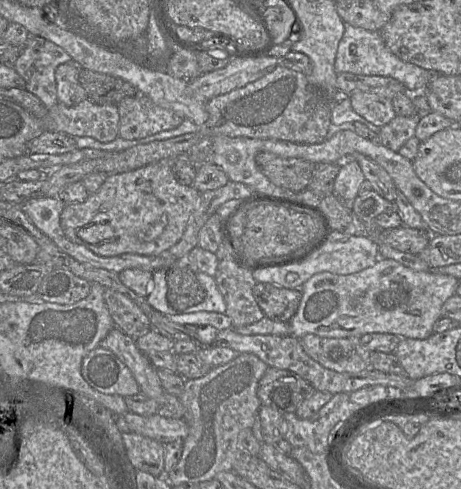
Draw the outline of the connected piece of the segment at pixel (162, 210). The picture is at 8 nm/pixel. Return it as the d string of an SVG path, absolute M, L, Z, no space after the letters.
M167 160L110 174L100 189L81 203L65 205L60 221L65 236L104 257L133 253L161 255L182 237L201 193L181 184Z

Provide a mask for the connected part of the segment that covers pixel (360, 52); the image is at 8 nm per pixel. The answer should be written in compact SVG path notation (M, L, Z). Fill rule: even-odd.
M344 23L344 34L339 42L335 58L335 71L365 76L391 77L402 83L410 94L419 93L434 76L433 72L405 62L394 55L386 46L380 31L368 31Z

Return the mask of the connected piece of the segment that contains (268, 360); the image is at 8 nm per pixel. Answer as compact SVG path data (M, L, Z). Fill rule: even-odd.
M233 328L217 332L212 346L231 348L239 353L252 353L260 358L270 367L292 371L308 381L317 391L337 393L351 393L369 385L383 385L385 387L396 387L408 389L416 381L405 374L385 373L368 368L361 372L337 372L322 366L312 359L303 349L300 339L290 336L279 335L242 335Z

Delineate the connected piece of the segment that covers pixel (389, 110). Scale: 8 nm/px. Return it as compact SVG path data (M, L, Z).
M356 91L349 95L353 110L375 126L383 127L396 113L391 100L373 93Z

